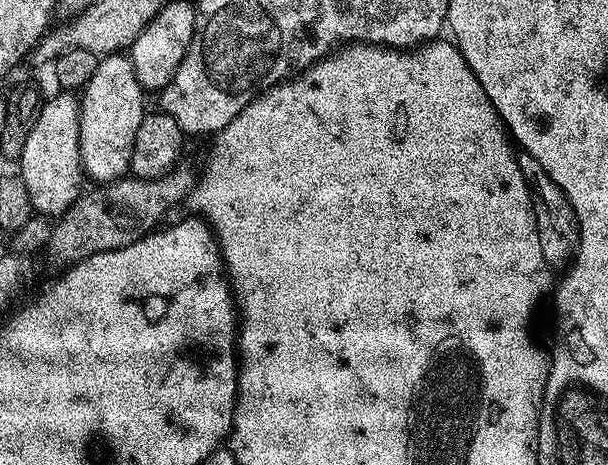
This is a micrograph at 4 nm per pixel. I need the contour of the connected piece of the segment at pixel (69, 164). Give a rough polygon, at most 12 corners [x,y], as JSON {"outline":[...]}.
{"outline":[[57,92],[19,159],[34,211],[56,220],[83,193],[81,108]]}

